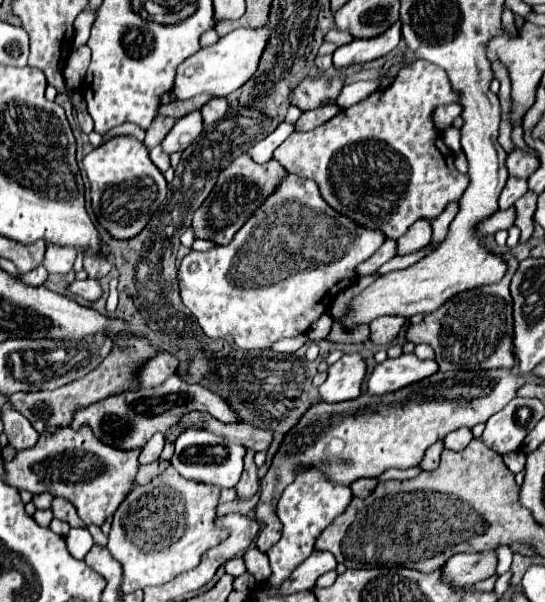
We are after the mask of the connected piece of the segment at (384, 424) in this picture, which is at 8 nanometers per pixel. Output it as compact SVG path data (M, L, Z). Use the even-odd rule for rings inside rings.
M512 369L438 371L420 383L384 397L370 397L364 391L354 401L312 405L300 423L286 435L268 473L260 481L262 497L256 507L256 519L262 521L264 527L260 529L256 547L266 553L280 541L282 525L276 517L276 503L284 487L294 481L296 467L316 465L324 469L328 479L340 485L350 485L362 477L378 477L390 467L416 467L432 443L460 427L472 429L478 423L486 423L516 397L524 383L526 377L514 375Z

